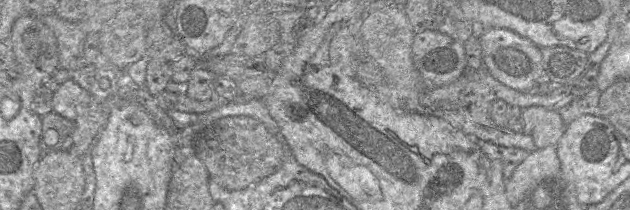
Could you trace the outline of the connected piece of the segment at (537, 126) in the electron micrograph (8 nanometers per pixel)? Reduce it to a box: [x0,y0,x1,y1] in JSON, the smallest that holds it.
[522,106,566,148]

